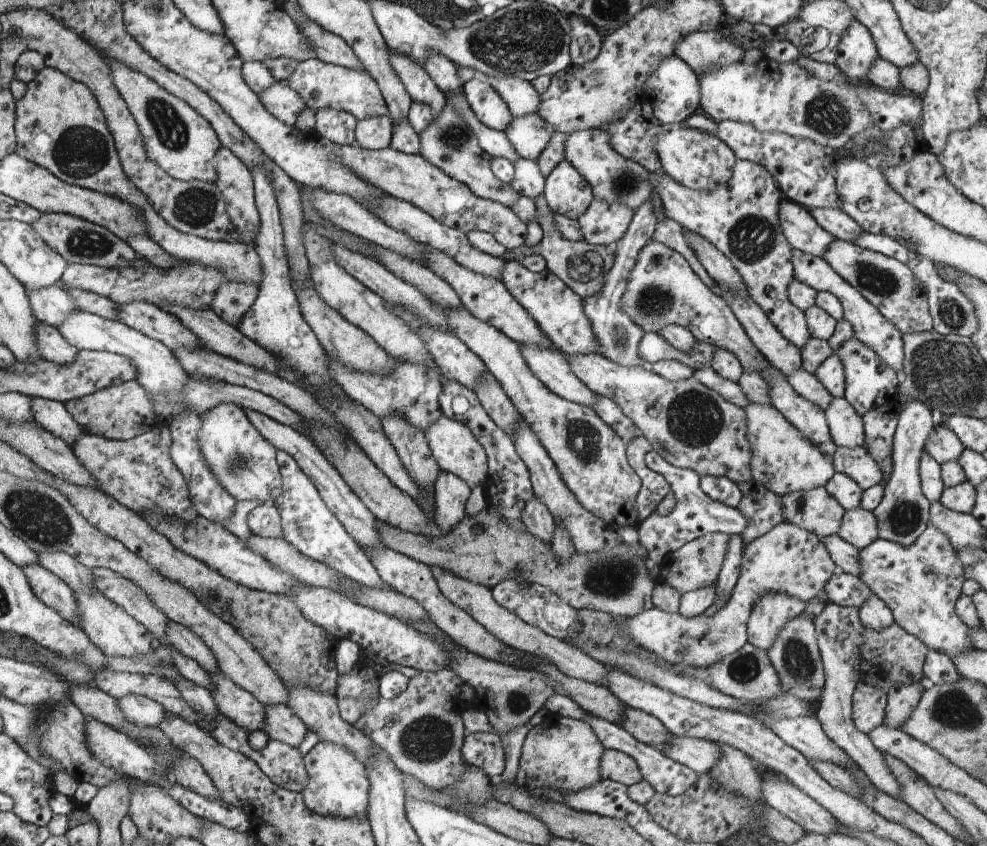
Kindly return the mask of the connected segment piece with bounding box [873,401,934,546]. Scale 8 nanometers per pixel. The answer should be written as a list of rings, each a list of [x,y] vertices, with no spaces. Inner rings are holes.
[[[919,401],[902,404],[897,428],[893,437],[891,460],[893,467],[885,484],[883,498],[873,511],[877,521],[878,537],[896,542],[901,546],[914,543],[920,533],[930,525],[929,509],[931,503],[924,497],[919,476],[919,461],[934,426],[932,411]]]

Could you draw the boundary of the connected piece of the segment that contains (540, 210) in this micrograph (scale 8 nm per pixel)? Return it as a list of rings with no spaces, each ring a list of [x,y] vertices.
[[[539,195],[533,200],[537,208],[537,222],[543,231],[542,241],[538,245],[520,246],[516,250],[507,250],[502,256],[504,262],[520,261],[526,256],[542,256],[547,263],[547,269],[556,274],[564,284],[573,292],[576,292],[583,300],[601,292],[606,281],[608,272],[611,272],[615,253],[616,243],[610,245],[590,245],[585,241],[570,241],[560,233],[559,227],[555,223],[555,217],[550,206],[546,203],[544,196]]]

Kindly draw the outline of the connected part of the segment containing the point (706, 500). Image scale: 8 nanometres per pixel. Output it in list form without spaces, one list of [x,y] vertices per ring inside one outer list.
[[[655,451],[646,456],[646,465],[650,470],[664,476],[671,492],[676,496],[676,507],[670,515],[661,516],[655,512],[638,525],[639,543],[647,549],[648,559],[658,566],[664,561],[666,554],[679,550],[684,544],[709,533],[725,533],[740,535],[748,527],[749,521],[737,510],[719,501],[710,499],[701,489],[699,475],[691,469],[682,469],[670,465]]]

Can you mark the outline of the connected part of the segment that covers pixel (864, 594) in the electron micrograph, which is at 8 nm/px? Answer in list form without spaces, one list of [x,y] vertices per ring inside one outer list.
[[[836,570],[826,582],[824,591],[829,603],[858,610],[869,600],[869,597],[873,596],[869,587],[864,585],[859,577],[851,576],[840,570]]]

